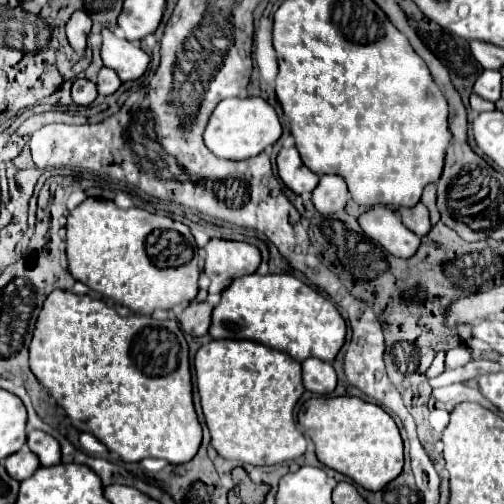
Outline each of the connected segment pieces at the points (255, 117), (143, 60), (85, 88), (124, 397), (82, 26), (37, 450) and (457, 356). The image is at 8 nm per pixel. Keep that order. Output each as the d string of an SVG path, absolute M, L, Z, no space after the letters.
M245 97L245 99L223 99L205 129L205 145L221 159L249 159L259 155L265 147L273 145L281 137L281 123L277 119L275 109L261 97Z
M103 29L101 59L105 67L115 69L121 81L139 79L149 65L149 55L137 43L131 43L109 29Z
M77 79L73 83L73 103L77 105L91 105L97 97L97 89L93 81L87 79Z
M57 289L45 299L37 319L29 345L29 363L33 375L65 409L73 427L95 435L103 445L119 453L123 461L155 457L169 463L187 463L197 455L201 445L187 351L189 347L177 321L157 321L135 313L123 317L101 299Z
M75 11L67 21L67 39L77 53L85 51L89 31L91 31L91 17L85 11Z
M31 431L29 437L27 437L27 445L39 457L41 465L57 465L57 463L61 463L59 443L51 435L47 435L43 431Z
M457 347L457 349L451 349L451 351L447 351L447 367L449 369L455 369L455 367L461 367L461 365L465 365L465 363L469 363L471 361L471 355L469 355L469 351L467 349L463 349L463 347Z

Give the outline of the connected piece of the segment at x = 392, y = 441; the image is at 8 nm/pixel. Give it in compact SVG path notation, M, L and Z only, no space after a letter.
M313 397L297 417L305 435L315 443L317 459L347 475L357 485L369 491L381 491L403 469L403 441L399 427L379 405L359 397Z

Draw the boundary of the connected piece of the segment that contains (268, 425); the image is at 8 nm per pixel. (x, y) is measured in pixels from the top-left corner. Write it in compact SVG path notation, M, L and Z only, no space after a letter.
M213 339L201 345L197 351L195 371L203 415L211 431L211 445L223 459L237 459L251 465L277 465L305 453L307 439L297 431L293 419L293 409L299 397L305 393L301 381L301 363L283 351L275 351L247 339Z

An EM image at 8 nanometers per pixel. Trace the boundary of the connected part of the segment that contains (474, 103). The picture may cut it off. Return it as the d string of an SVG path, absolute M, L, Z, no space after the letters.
M471 95L471 109L475 111L475 113L483 113L483 111L493 111L495 109L495 103L491 103L491 101L487 101L487 99L483 99L483 97L479 97L479 95Z

